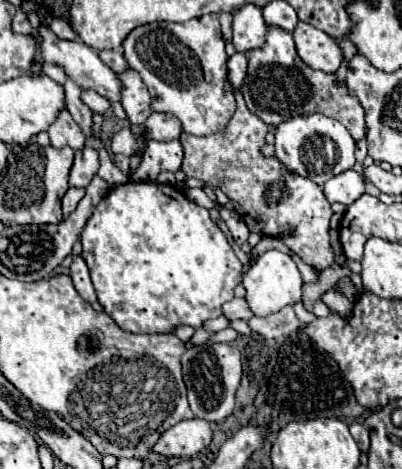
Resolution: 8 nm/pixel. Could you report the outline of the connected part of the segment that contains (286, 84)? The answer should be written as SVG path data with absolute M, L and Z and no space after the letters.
M269 26L265 46L249 52L249 68L241 92L247 108L269 126L279 126L295 116L321 112L329 118L341 120L355 142L365 138L365 110L361 102L349 94L345 82L337 84L335 74L311 70L303 60L299 60L293 36L281 28Z

